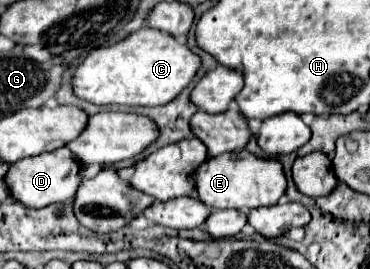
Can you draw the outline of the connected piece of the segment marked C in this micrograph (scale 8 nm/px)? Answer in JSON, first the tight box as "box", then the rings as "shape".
{"box":[74,27,200,105],"shape":[[[142,27],[112,47],[90,51],[74,71],[74,93],[96,105],[166,105],[192,83],[200,65],[200,57],[192,53],[186,43],[178,43],[176,37],[164,31]]]}

